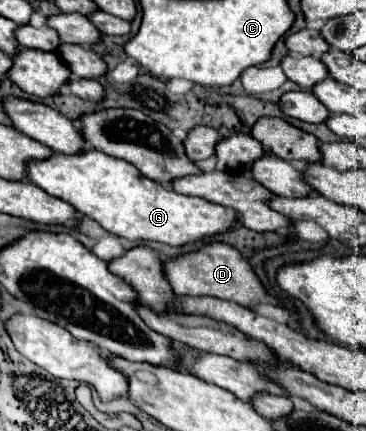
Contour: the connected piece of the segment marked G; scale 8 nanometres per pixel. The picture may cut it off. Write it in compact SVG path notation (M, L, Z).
M98 150L76 156L56 152L54 158L32 162L28 166L28 178L50 196L72 204L80 214L96 220L108 232L128 240L156 240L168 246L186 246L238 226L234 210L178 194L168 186L148 180L132 164Z

